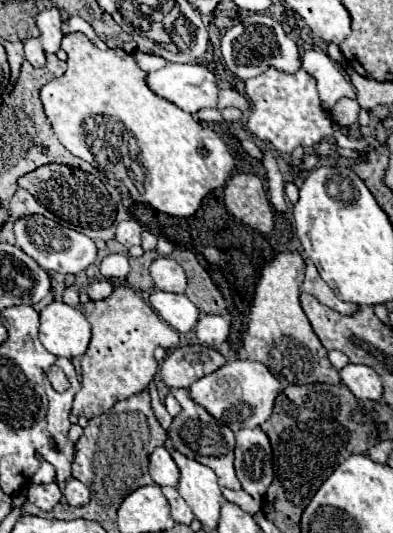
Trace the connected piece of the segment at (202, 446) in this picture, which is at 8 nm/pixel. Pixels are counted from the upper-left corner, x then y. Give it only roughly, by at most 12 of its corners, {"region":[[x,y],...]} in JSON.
{"region":[[184,388],[168,436],[178,452],[212,468],[220,486],[240,490],[234,432]]}

